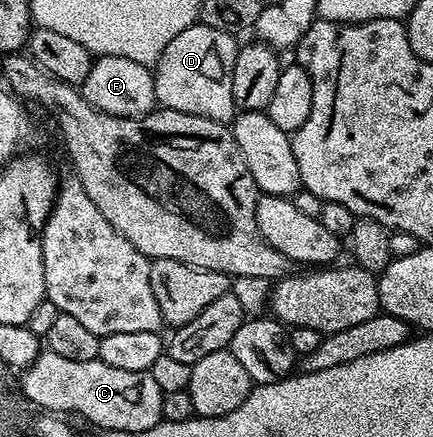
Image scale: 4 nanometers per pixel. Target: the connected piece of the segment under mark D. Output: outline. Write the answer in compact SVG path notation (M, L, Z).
M197 24L186 28L186 32L178 32L178 36L166 44L166 52L162 52L154 67L152 79L157 103L166 110L231 123L238 113L232 95L237 49L237 39L225 30Z

